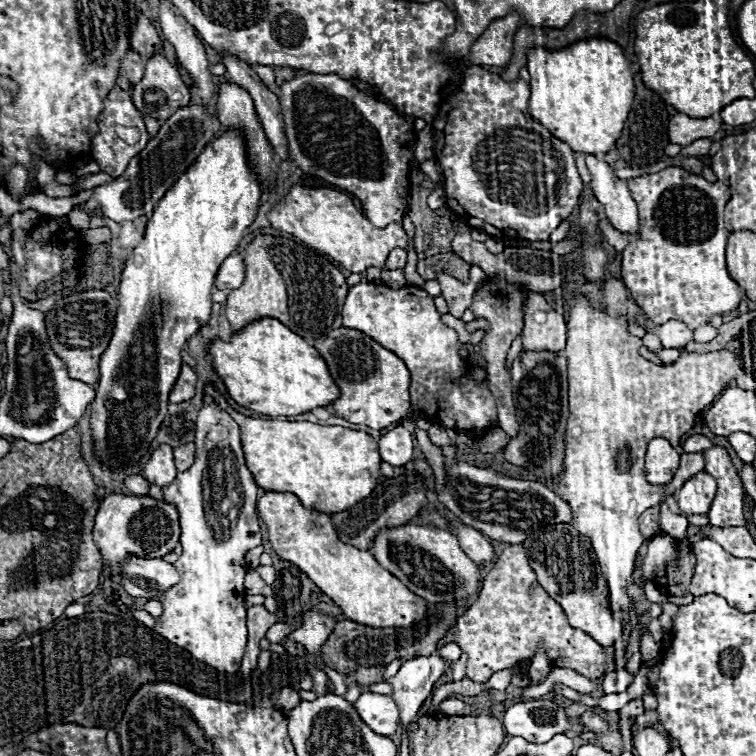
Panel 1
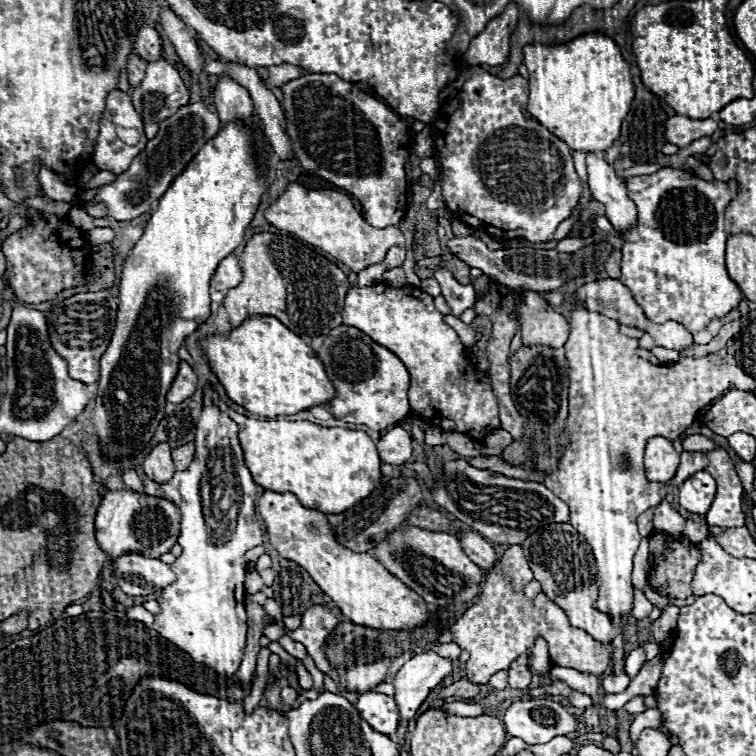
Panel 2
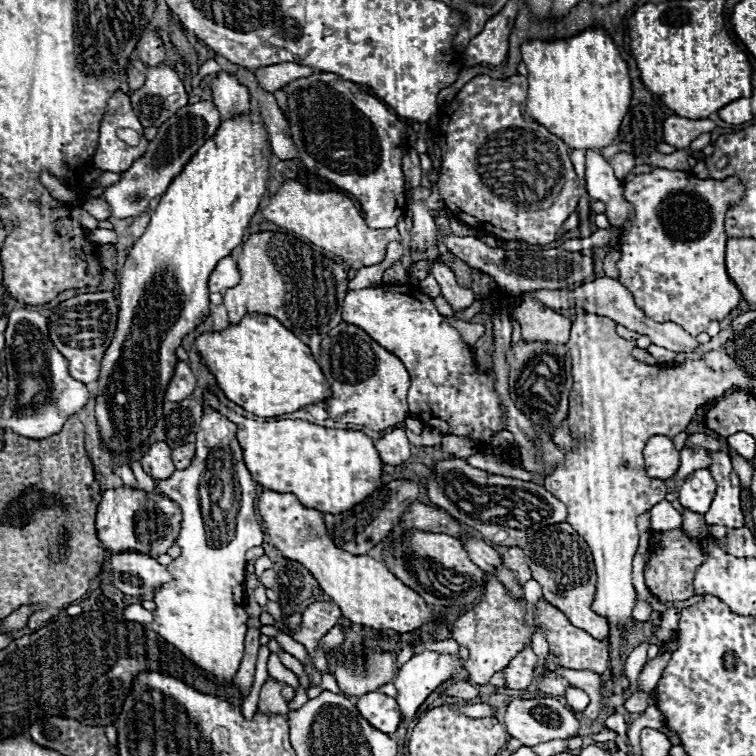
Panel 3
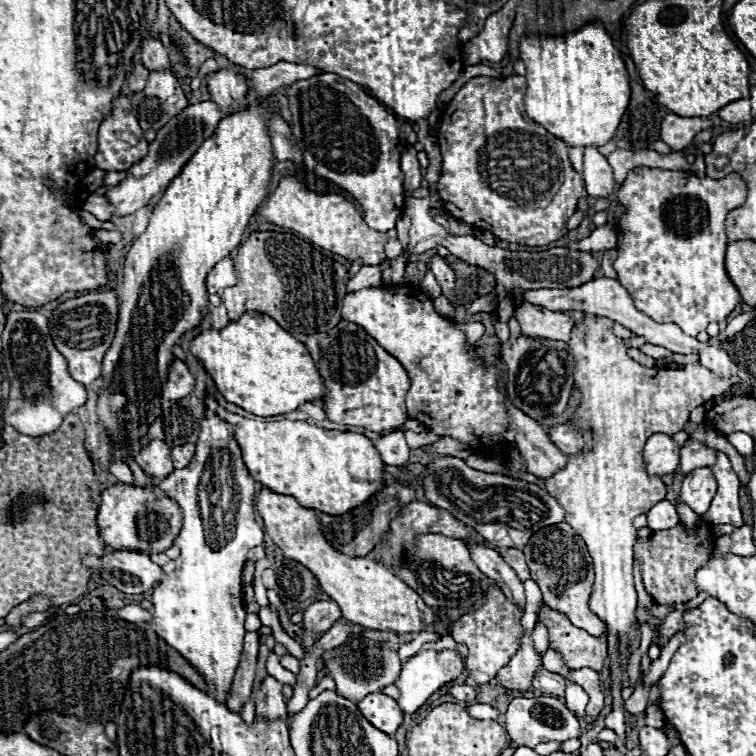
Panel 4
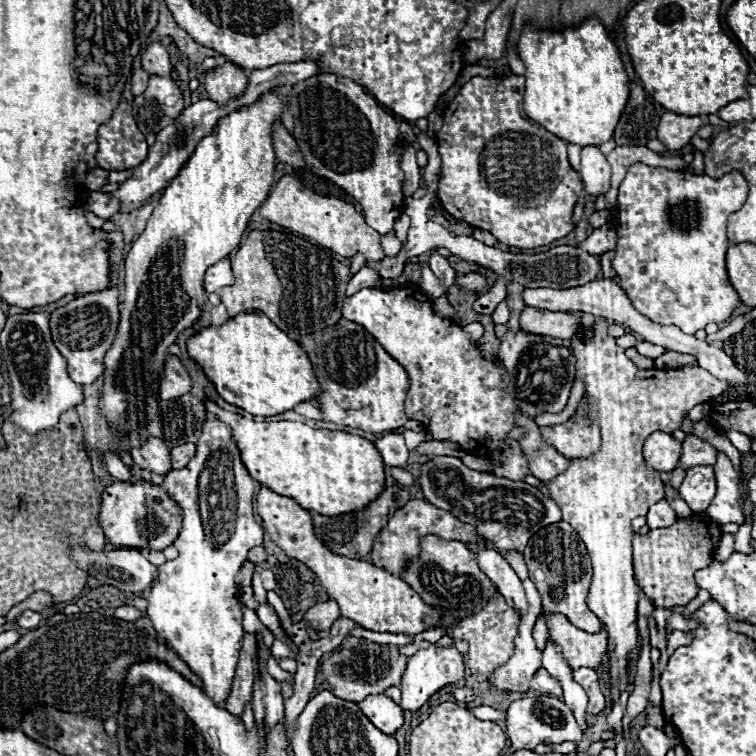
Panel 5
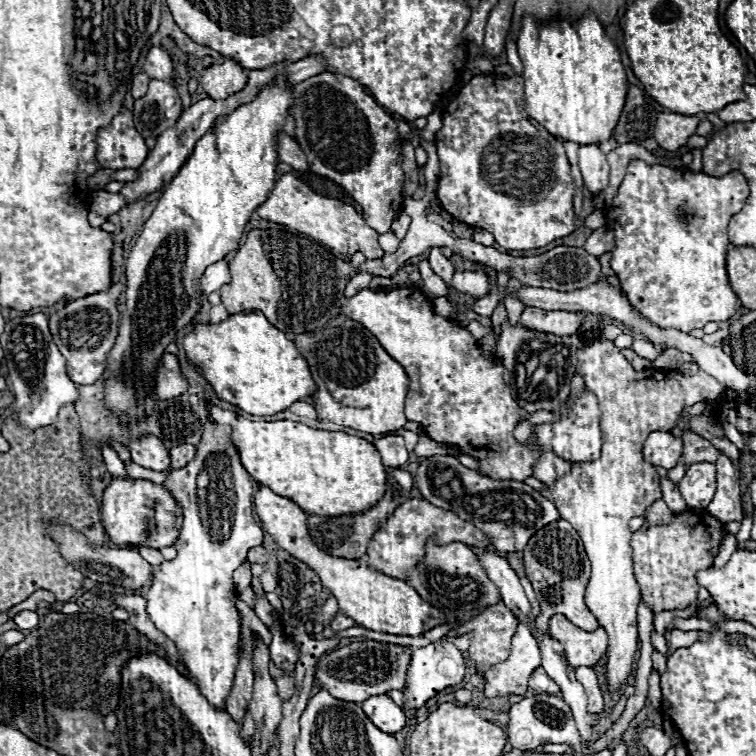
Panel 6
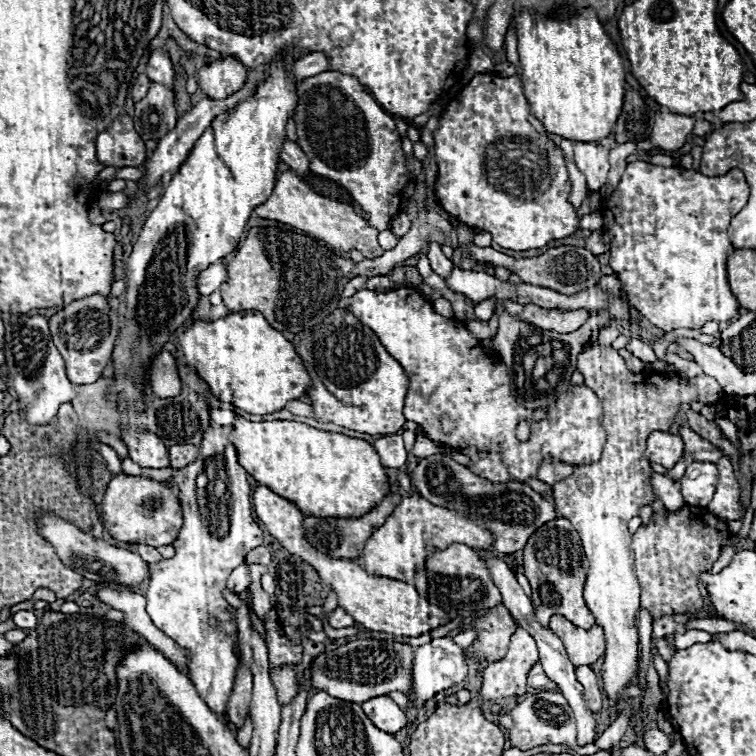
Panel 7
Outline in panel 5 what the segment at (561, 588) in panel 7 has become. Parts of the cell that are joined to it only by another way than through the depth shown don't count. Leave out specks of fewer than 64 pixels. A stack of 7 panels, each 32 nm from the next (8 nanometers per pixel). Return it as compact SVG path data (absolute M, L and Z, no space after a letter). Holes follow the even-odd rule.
M568 522L540 528L540 532L536 532L530 538L528 546L524 548L524 558L526 558L530 580L536 584L542 596L542 608L546 612L560 612L568 616L568 620L574 622L578 628L590 634L598 634L604 628L602 622L588 610L588 604L586 604L590 582L592 582L590 556L586 552L584 542Z

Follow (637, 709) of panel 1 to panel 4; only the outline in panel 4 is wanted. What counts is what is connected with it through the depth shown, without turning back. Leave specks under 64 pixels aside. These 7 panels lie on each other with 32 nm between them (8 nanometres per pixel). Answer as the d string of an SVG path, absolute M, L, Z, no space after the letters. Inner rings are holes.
M638 684L632 696L625 701L624 708L628 714L640 714L646 710L646 706L648 706L648 688Z

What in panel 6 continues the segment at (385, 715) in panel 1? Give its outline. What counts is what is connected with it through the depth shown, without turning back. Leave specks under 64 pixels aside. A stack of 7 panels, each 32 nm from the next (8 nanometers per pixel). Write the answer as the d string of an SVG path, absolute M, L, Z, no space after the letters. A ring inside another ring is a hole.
M386 694L370 696L360 706L362 706L364 714L374 722L374 726L386 734L394 734L406 724L404 710L400 706L396 706L392 702L392 698Z

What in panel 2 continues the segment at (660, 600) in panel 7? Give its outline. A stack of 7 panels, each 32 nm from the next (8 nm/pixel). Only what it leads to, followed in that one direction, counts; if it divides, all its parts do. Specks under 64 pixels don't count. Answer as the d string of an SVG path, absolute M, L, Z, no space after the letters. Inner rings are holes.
M668 534L668 538L670 552L654 566L648 576L648 582L658 594L666 598L688 598L692 596L690 582L698 564L698 552L696 546L684 536Z

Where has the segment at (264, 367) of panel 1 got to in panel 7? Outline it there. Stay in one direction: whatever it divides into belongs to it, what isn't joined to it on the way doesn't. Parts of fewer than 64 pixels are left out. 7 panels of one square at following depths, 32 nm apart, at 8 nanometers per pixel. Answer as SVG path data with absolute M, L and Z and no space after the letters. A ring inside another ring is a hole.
M236 312L216 322L196 320L180 336L180 344L184 362L196 368L198 376L210 384L212 394L244 412L256 416L280 412L288 402L306 396L312 388L294 344L272 328L260 312Z

